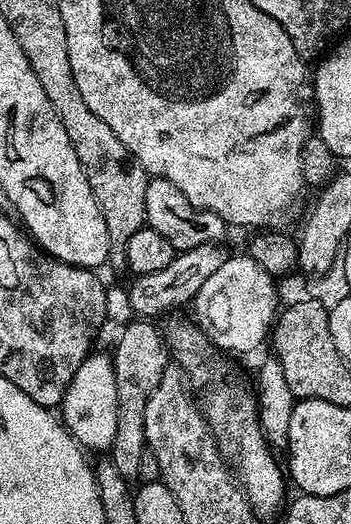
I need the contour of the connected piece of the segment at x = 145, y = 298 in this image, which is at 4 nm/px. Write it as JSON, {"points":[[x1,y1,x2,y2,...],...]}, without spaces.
{"points":[[210,242,197,248,189,248,176,253,175,259,165,264,161,272,138,275,134,279,135,283,127,290,132,311,140,319,155,320,158,319,158,314,163,314,166,310,175,310,186,302,194,303,201,284,205,284,205,280,209,280,209,276,213,276,213,272,217,272,217,268,221,268,221,264,225,264,229,257,229,250,225,247,226,245]]}

